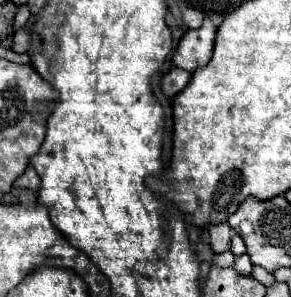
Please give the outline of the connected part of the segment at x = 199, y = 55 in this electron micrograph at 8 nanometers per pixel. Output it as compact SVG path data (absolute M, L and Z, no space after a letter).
M206 20L204 26L198 30L188 30L182 36L182 40L172 56L174 66L188 70L188 72L194 72L194 70L206 66L208 60L212 58L214 36L216 36L216 28L212 26L210 20Z

